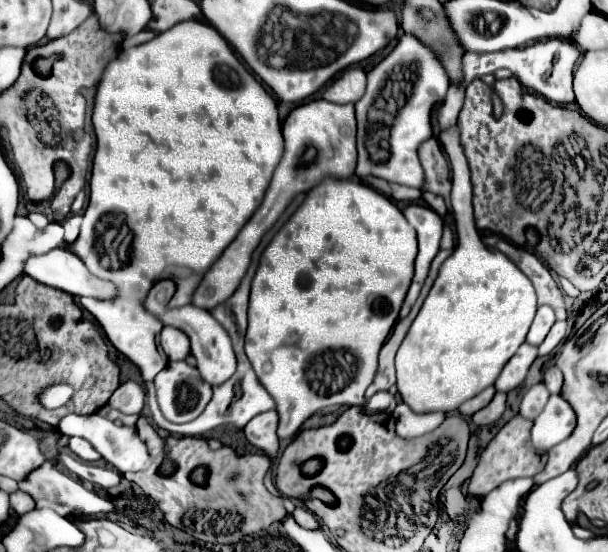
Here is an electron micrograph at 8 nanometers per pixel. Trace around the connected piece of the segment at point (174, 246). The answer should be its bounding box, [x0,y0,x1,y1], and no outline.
[69,21,283,383]

